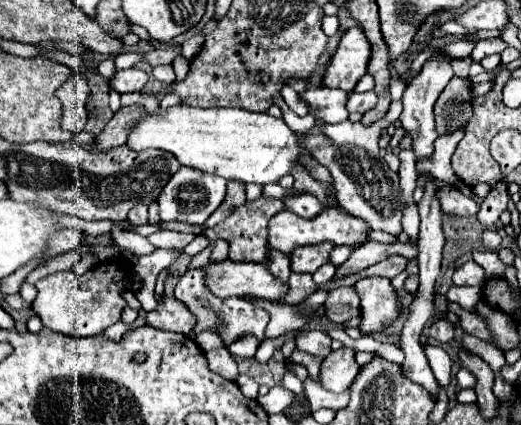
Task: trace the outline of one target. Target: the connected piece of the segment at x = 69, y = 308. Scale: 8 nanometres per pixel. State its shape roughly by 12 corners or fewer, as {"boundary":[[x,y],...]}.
{"boundary":[[126,261],[36,283],[32,309],[70,337],[120,321]]}

